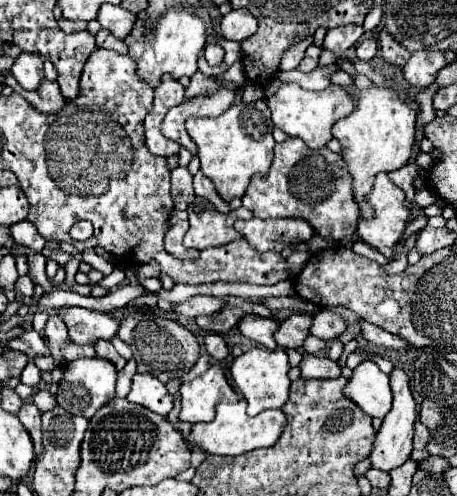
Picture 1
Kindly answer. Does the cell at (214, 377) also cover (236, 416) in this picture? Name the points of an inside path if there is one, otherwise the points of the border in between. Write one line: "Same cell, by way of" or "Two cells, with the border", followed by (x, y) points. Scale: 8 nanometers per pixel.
Two cells, with the border (192, 425), (196, 423), (213, 421), (215, 417), (216, 405), (220, 401), (228, 400), (231, 402), (236, 402), (239, 401), (240, 397)

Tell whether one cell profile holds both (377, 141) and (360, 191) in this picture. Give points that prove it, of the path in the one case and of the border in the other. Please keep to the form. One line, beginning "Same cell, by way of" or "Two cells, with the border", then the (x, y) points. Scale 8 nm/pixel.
Same cell, by way of (368, 166)

